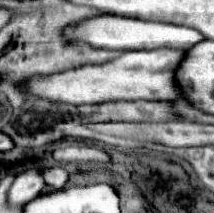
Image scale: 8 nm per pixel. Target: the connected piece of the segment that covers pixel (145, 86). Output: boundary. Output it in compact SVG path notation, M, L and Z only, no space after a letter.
M169 48L137 50L124 52L119 58L105 62L101 66L81 66L53 76L31 78L27 90L35 96L43 96L55 102L69 102L69 104L97 104L107 100L167 100L169 96L177 96L171 102L183 104L189 110L197 110L183 100L185 94L175 78L175 72L181 60L185 58L185 50L169 50Z

